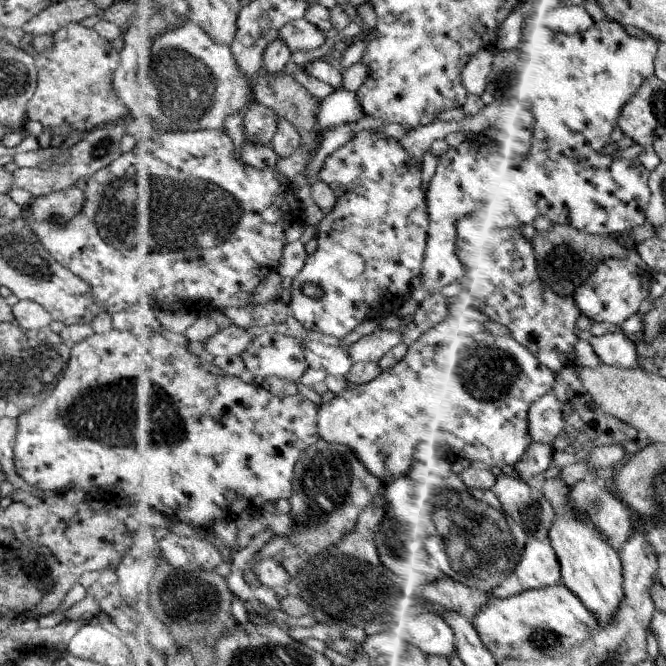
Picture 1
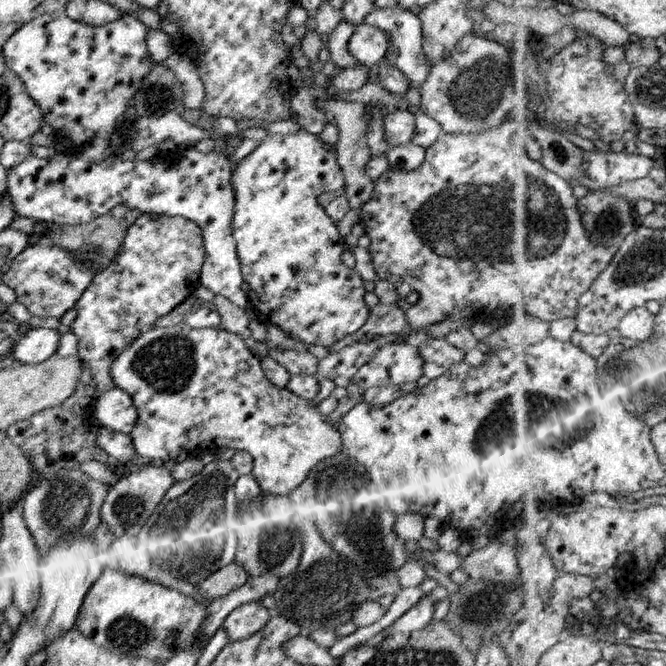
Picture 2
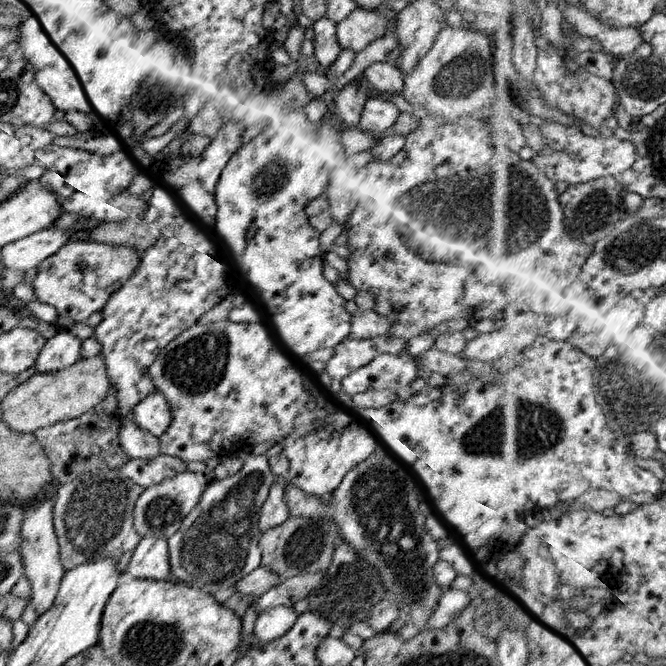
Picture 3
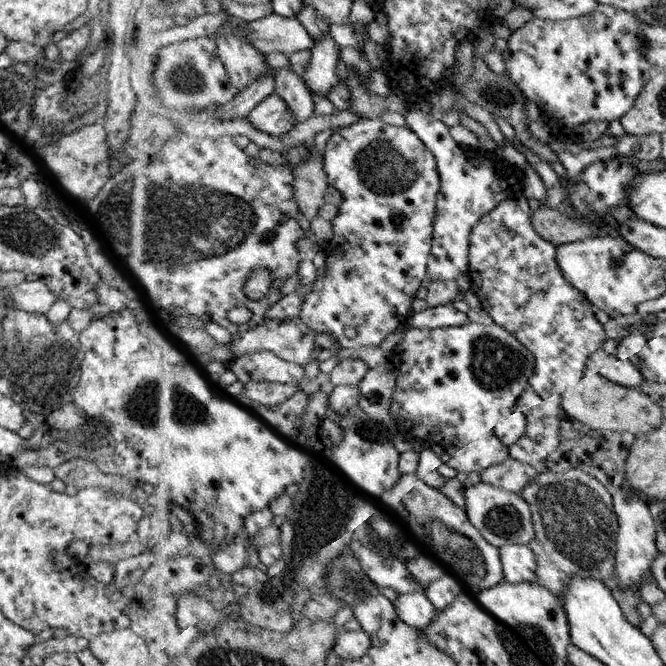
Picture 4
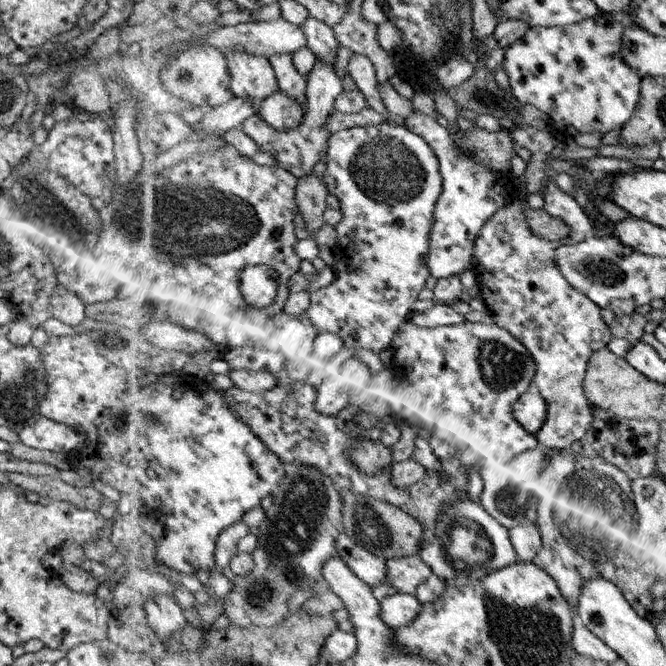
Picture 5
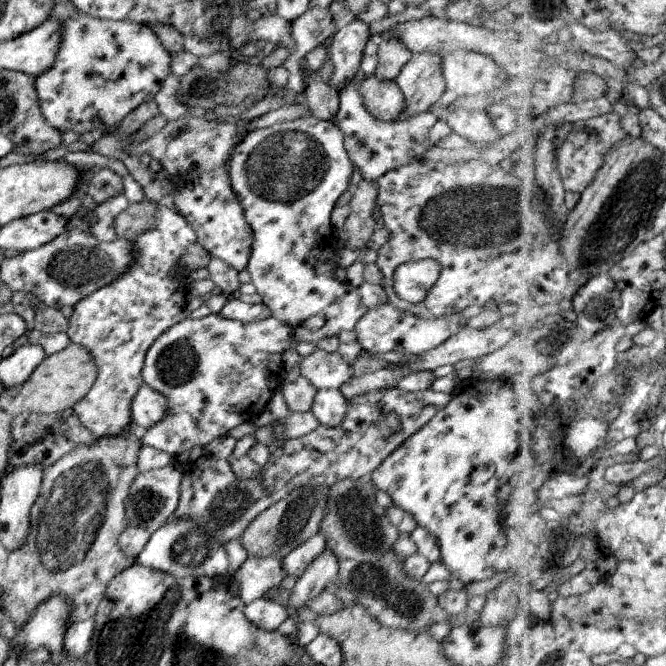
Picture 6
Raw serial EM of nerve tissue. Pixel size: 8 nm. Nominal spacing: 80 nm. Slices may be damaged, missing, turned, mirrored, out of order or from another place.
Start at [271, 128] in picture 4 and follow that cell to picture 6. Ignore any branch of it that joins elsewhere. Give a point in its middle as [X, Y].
[383, 101]

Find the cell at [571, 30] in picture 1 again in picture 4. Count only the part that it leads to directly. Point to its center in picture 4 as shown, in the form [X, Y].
[550, 1]

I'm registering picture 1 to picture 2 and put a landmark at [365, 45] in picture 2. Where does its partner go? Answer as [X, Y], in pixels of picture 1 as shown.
[297, 35]

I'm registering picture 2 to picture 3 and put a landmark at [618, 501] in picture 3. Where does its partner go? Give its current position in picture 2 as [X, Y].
[635, 495]

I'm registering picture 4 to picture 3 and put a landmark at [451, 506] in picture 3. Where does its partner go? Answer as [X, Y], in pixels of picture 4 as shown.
[239, 466]

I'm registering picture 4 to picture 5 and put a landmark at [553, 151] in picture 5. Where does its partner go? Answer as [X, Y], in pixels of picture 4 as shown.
[552, 145]

